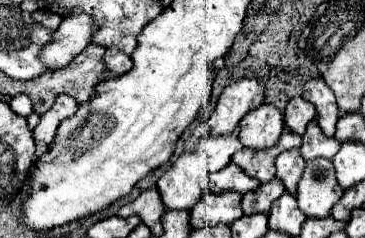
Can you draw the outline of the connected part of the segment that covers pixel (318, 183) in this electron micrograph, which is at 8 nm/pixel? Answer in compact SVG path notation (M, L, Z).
M311 160L307 162L305 174L299 182L297 204L307 218L329 218L331 208L343 196L335 180L335 170L331 160Z

